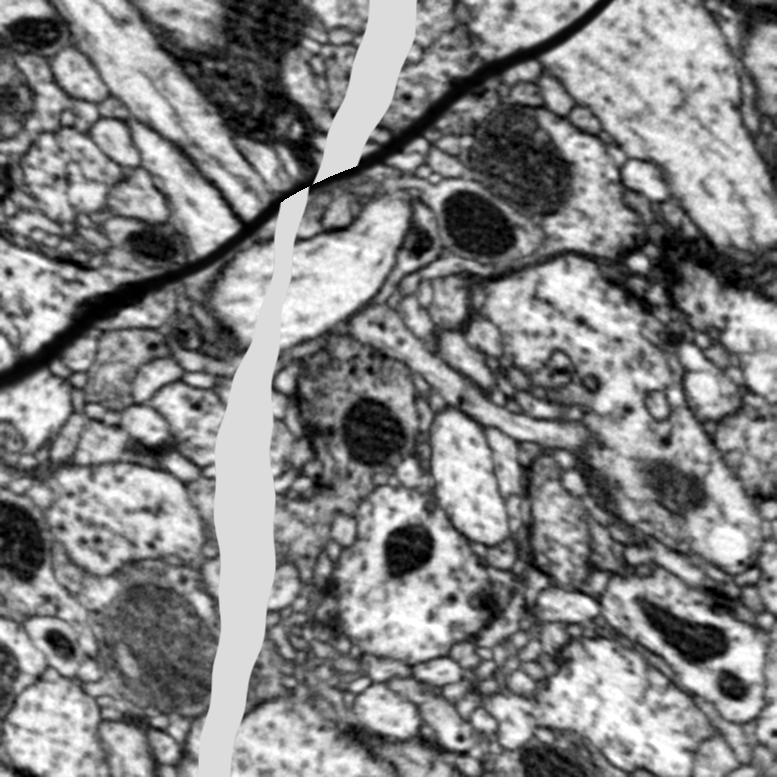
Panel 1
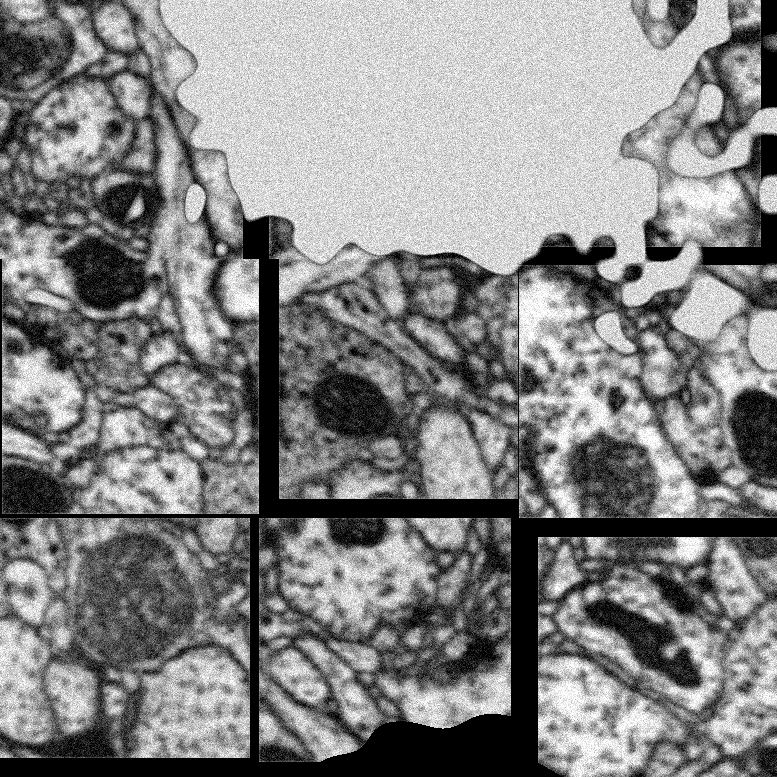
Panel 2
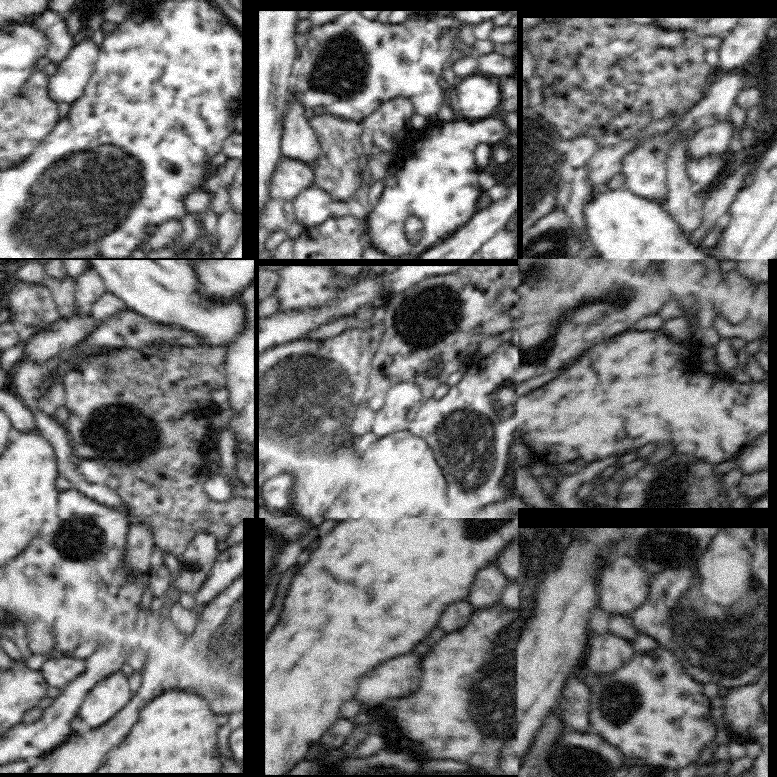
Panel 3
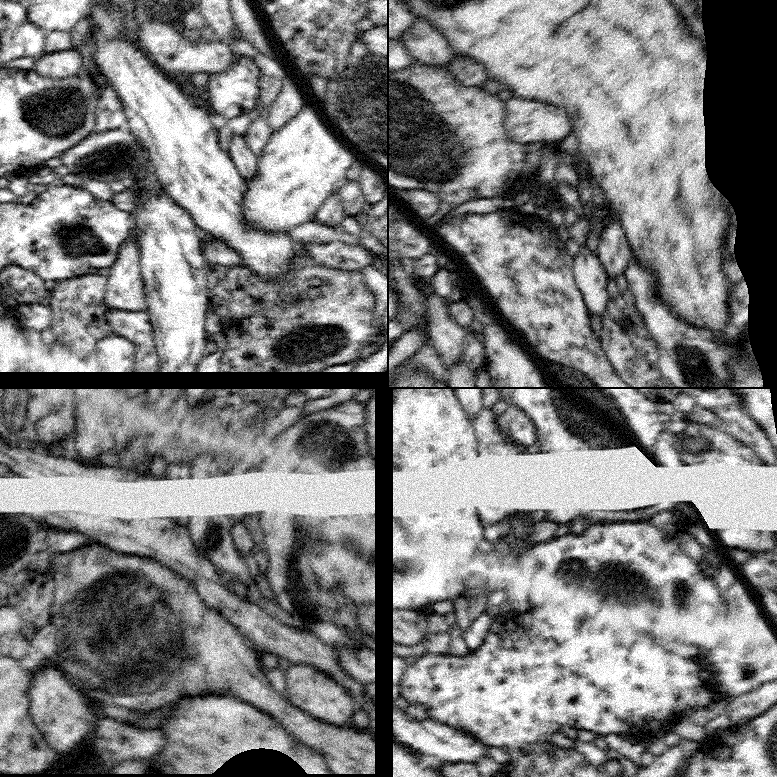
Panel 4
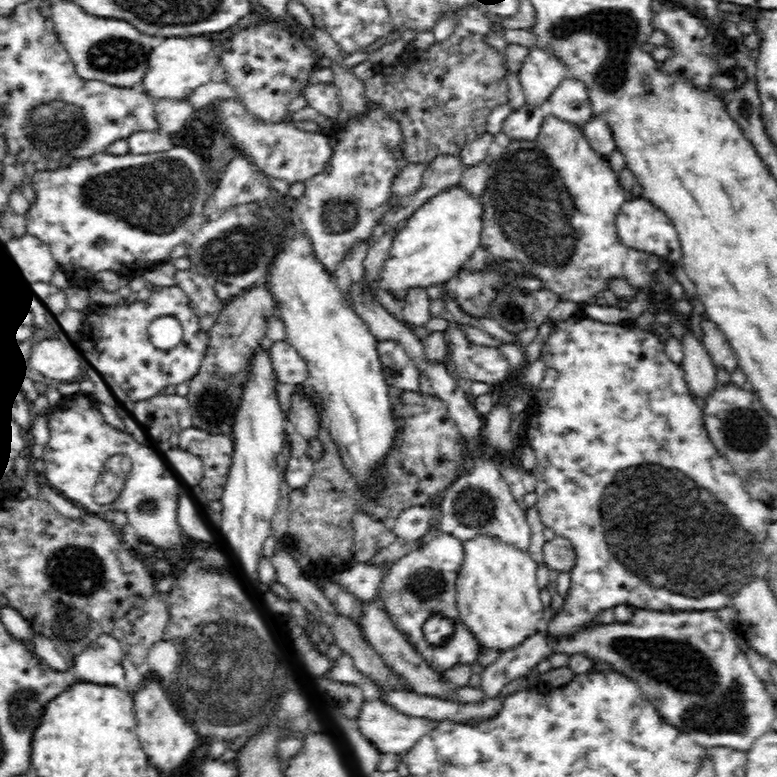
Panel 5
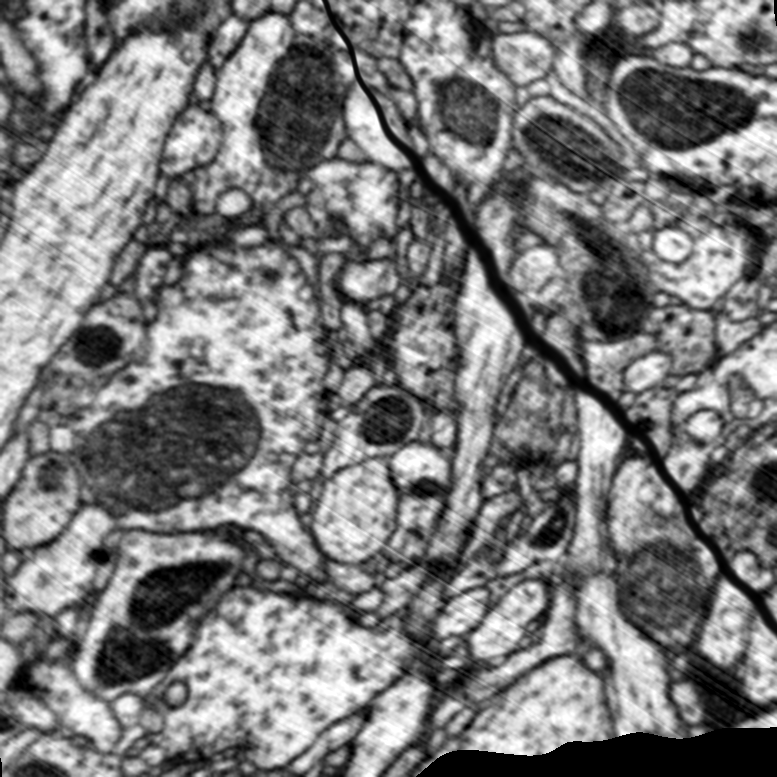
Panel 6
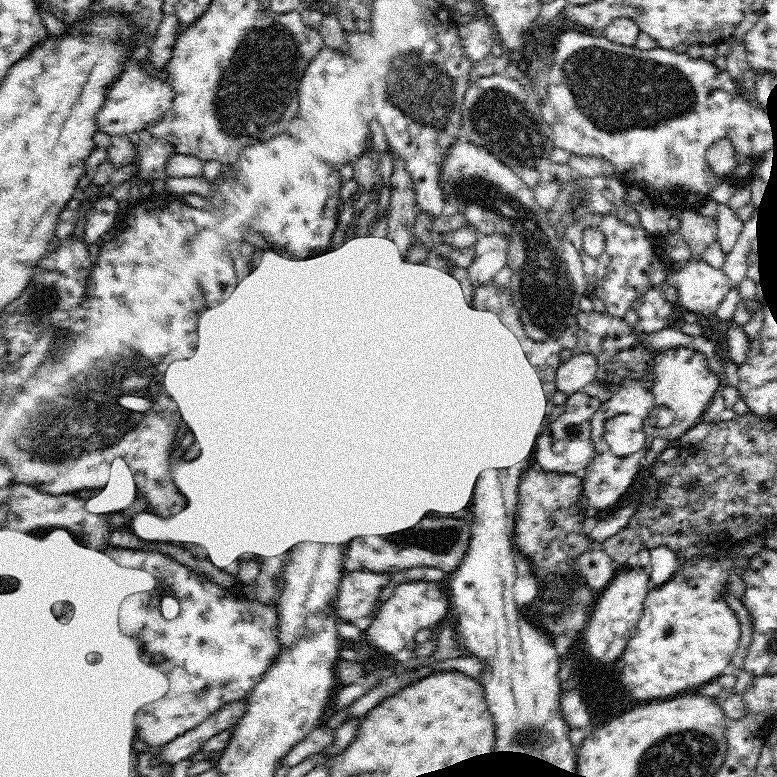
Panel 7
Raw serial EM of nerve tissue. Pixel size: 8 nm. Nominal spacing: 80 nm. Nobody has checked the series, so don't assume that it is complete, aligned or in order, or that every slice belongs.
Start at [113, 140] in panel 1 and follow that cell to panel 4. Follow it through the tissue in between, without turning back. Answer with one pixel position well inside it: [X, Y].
[60, 65]

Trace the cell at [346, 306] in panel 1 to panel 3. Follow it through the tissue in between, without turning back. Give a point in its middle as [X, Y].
[139, 265]

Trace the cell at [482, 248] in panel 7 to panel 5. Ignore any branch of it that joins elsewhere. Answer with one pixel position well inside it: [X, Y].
[291, 370]

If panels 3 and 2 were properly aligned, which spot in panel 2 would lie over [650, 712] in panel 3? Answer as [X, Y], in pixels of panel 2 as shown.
[82, 130]

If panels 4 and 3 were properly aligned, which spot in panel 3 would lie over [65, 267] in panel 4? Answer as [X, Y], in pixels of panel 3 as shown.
[348, 103]

